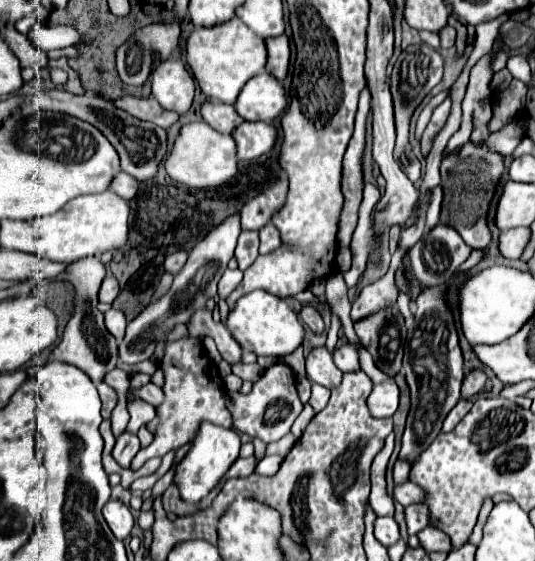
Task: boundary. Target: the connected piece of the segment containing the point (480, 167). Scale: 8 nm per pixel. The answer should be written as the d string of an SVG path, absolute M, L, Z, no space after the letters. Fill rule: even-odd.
M466 141L458 153L442 153L440 177L444 189L444 211L440 213L440 223L450 225L460 231L466 245L474 249L486 249L492 243L492 231L488 227L490 201L494 199L496 187L506 171L504 155L488 149L486 143ZM468 167L468 173L466 173ZM486 241L486 243L484 243Z

